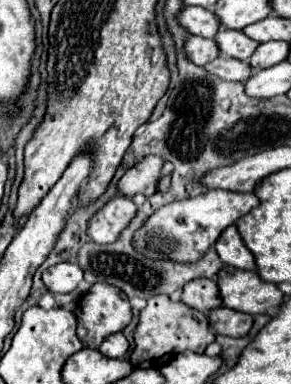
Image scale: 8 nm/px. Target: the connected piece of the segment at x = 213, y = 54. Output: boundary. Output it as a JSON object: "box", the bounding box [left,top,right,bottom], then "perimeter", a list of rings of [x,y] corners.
{"box":[184,36,218,66],"perimeter":[[[188,36],[184,42],[184,52],[188,56],[190,62],[194,62],[196,66],[204,66],[210,60],[218,58],[218,46],[214,44],[214,40],[208,38],[198,38],[198,36]]]}

